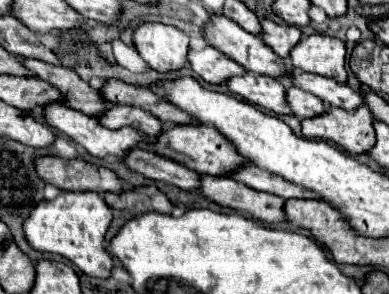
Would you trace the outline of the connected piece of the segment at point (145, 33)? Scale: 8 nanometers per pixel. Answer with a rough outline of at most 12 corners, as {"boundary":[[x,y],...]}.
{"boundary":[[140,23],[132,39],[156,71],[186,63],[190,37],[172,25]]}

